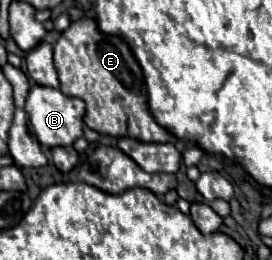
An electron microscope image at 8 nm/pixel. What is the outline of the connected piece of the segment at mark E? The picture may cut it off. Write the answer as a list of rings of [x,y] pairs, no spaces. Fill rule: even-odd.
[[[85,16],[71,22],[71,26],[59,36],[53,48],[53,58],[61,92],[77,96],[87,104],[85,124],[91,130],[115,138],[137,138],[139,142],[177,142],[177,138],[161,128],[149,112],[143,70],[133,52],[121,38],[101,32],[95,18]]]

